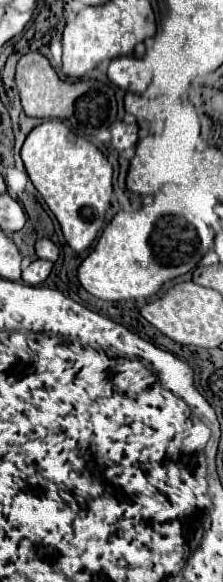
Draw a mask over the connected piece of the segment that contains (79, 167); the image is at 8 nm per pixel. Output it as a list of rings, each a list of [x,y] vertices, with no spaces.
[[[43,120],[35,126],[21,148],[21,158],[33,186],[59,220],[67,244],[75,252],[87,250],[105,222],[113,194],[109,160],[95,144],[74,134],[61,120]]]

